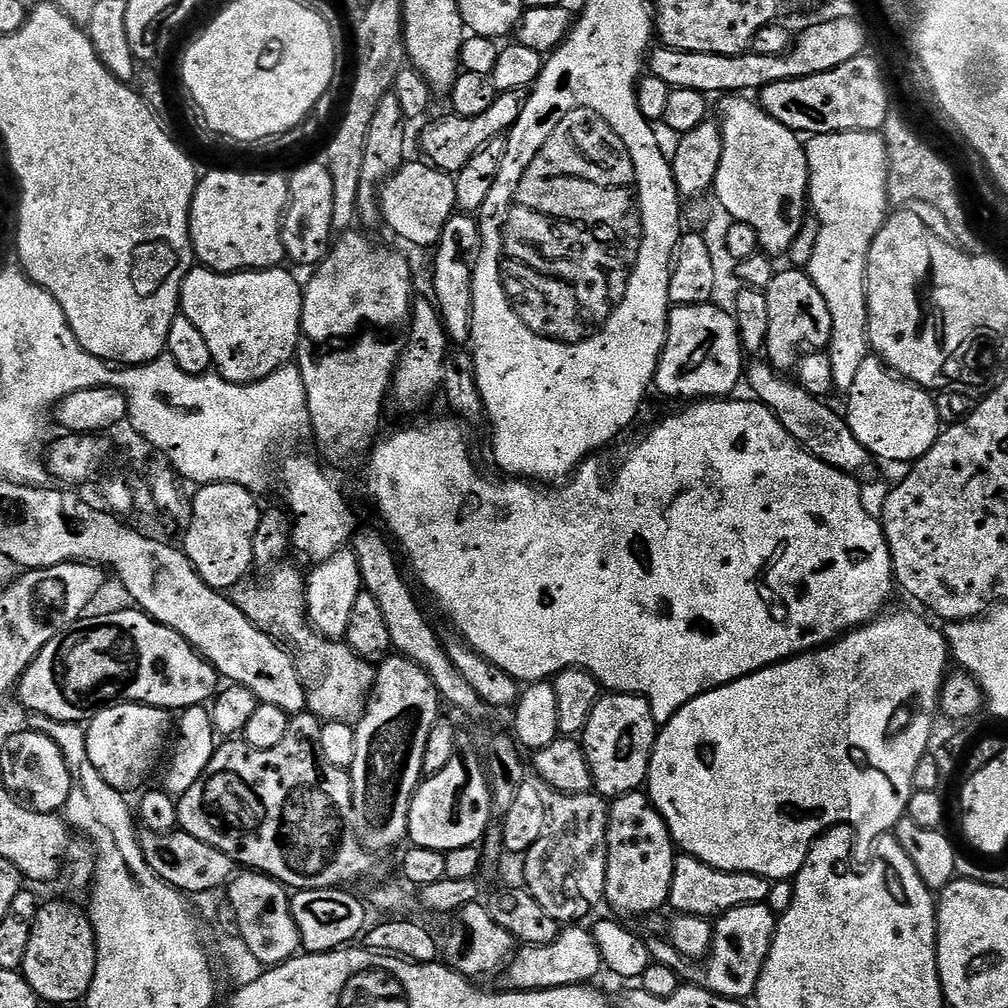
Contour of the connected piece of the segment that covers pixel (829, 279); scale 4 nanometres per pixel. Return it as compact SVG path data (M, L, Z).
M831 132L825 136L812 136L809 141L806 144L808 156L808 199L811 211L816 211L814 219L820 224L820 229L818 230L818 240L814 246L814 254L810 258L806 271L808 277L814 282L814 286L818 286L822 298L826 298L826 306L830 306L830 322L832 323L830 355L834 372L832 387L837 393L846 394L850 390L850 386L854 386L854 378L858 375L862 362L870 355L868 347L868 293L866 291L868 251L872 245L872 239L876 237L878 230L884 225L885 219L890 212L890 201L888 198L888 151L884 145L883 135L880 132Z

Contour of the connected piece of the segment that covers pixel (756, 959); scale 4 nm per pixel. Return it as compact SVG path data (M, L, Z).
M767 903L747 904L741 908L735 908L725 912L723 916L715 921L712 929L712 948L706 957L708 973L705 974L703 983L719 996L724 996L728 1000L747 1001L756 990L756 983L762 974L762 966L768 957L768 951L772 945L772 935L776 932L777 913L768 909Z

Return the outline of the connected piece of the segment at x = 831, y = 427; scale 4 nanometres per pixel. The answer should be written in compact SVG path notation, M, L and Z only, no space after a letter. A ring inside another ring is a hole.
M763 359L747 365L746 384L752 387L751 395L765 404L769 410L782 422L782 426L794 439L812 456L817 456L822 462L834 466L839 472L860 474L860 471L870 461L870 453L854 438L847 419L840 416L832 408L827 408L821 397L810 394L795 379L785 378L771 364Z

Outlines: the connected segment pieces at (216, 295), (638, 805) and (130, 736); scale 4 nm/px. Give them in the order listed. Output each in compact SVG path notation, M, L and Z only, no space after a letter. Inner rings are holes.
M196 266L186 274L180 291L179 311L186 318L190 318L190 322L194 322L194 326L198 326L202 338L206 338L206 347L210 350L212 368L224 380L229 380L235 384L253 384L255 380L261 380L270 374L274 374L274 370L278 370L295 357L296 349L300 347L302 339L300 319L302 318L302 306L304 305L304 290L301 281L296 281L286 269L287 267L277 266L274 268L257 268L254 272L213 272L211 268Z
M643 791L617 797L609 809L605 903L620 914L636 918L663 909L668 901L670 882L673 880L675 857L676 847L669 834L668 824L653 807L651 797Z
M121 702L118 704L105 705L99 710L87 725L85 729L87 742L87 757L98 774L102 776L105 782L114 790L131 794L144 779L148 772L152 771L166 744L168 734L172 732L172 720L170 724L169 711L167 709L148 707L145 704L130 704Z

